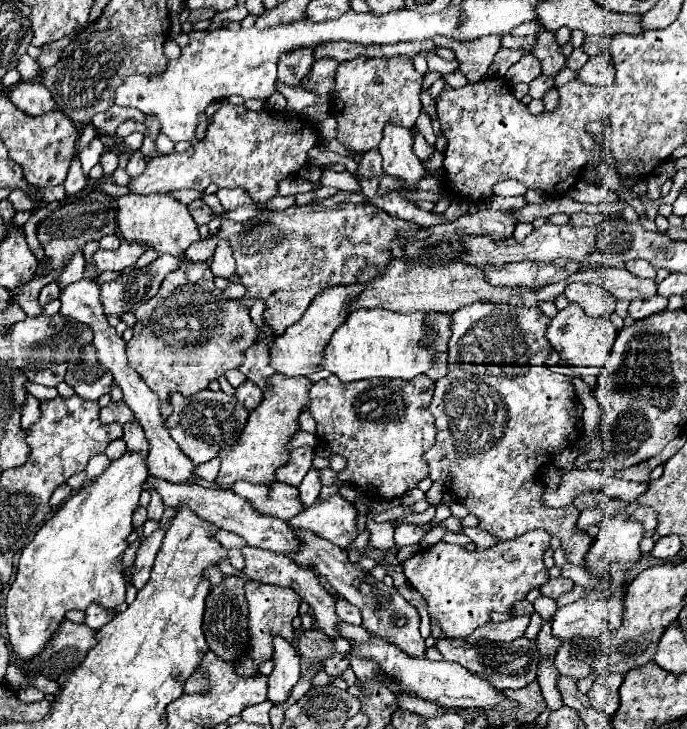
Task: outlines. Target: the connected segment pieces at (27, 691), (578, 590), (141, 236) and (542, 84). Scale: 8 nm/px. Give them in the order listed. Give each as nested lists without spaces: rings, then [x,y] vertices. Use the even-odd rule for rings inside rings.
[[[24,687],[24,689],[18,689],[16,695],[18,695],[18,699],[20,699],[22,703],[32,703],[32,701],[42,701],[42,699],[44,699],[44,693],[38,691],[36,687]]]
[[[575,584],[569,593],[560,596],[556,602],[558,606],[567,605],[584,597],[584,595],[586,595],[585,589]]]
[[[128,193],[118,197],[118,229],[124,239],[140,241],[154,249],[166,249],[164,253],[182,255],[182,251],[200,239],[196,223],[188,213],[188,207],[174,199],[170,193],[152,193],[152,195],[136,195]]]
[[[540,75],[540,77],[536,77],[528,87],[530,87],[530,97],[532,99],[542,99],[542,95],[550,89],[554,85],[554,81],[552,81],[552,77],[546,77],[546,75]]]

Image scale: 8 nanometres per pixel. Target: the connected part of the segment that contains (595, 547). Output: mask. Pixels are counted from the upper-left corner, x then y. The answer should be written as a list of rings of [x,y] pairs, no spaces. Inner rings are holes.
[[[612,517],[600,525],[600,535],[586,553],[586,565],[594,573],[606,573],[612,561],[632,569],[640,559],[638,543],[644,535],[644,523],[636,519]]]

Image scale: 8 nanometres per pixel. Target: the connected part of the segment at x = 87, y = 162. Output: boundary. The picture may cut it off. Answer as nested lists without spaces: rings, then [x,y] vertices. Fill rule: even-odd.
[[[98,137],[92,139],[92,143],[80,151],[80,161],[82,161],[84,175],[88,175],[88,171],[98,163],[102,151],[104,151],[104,145],[102,145],[102,141]]]

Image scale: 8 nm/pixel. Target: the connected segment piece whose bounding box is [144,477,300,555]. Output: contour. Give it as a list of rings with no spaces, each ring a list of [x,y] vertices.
[[[148,477],[144,483],[144,489],[156,491],[164,499],[166,507],[176,507],[176,509],[192,507],[192,511],[196,511],[200,519],[204,517],[216,523],[216,527],[222,527],[222,529],[228,529],[240,535],[252,547],[268,549],[272,553],[282,553],[282,555],[292,555],[292,551],[298,551],[300,547],[300,539],[294,535],[294,529],[290,529],[288,523],[284,523],[282,519],[276,519],[274,515],[264,515],[256,511],[246,499],[242,499],[240,495],[234,495],[230,489],[206,489],[200,485],[178,485],[178,483],[168,483],[156,477]]]

